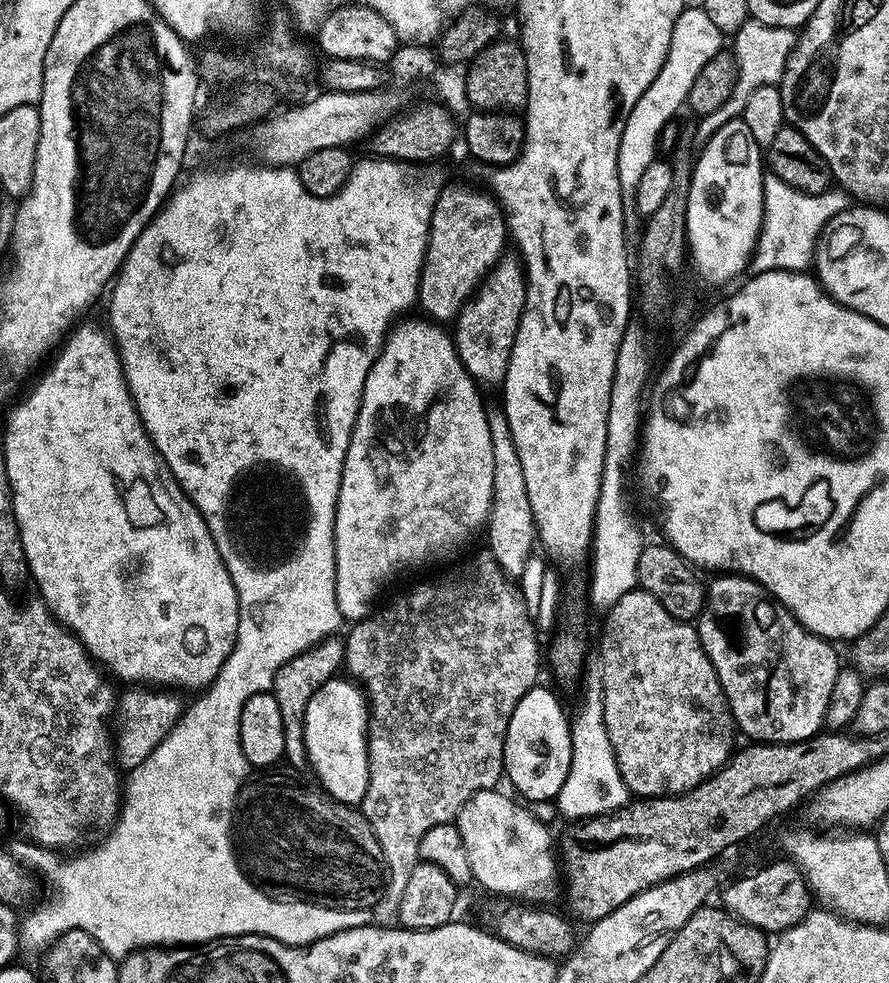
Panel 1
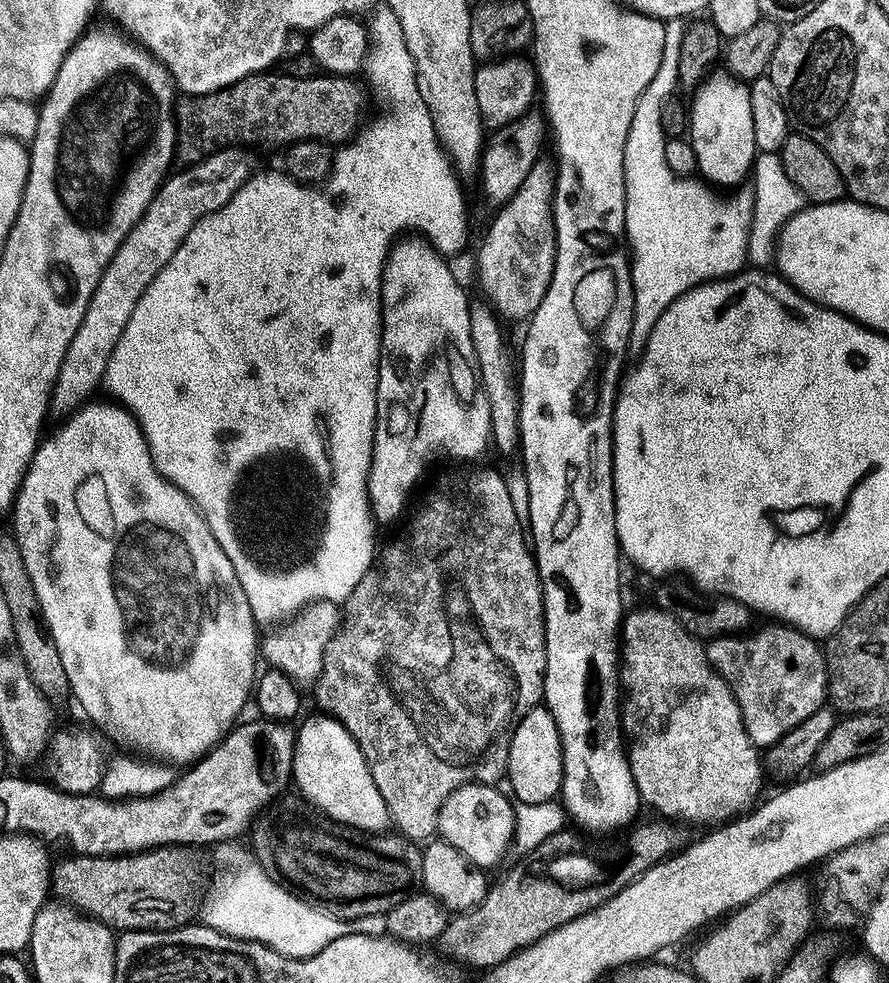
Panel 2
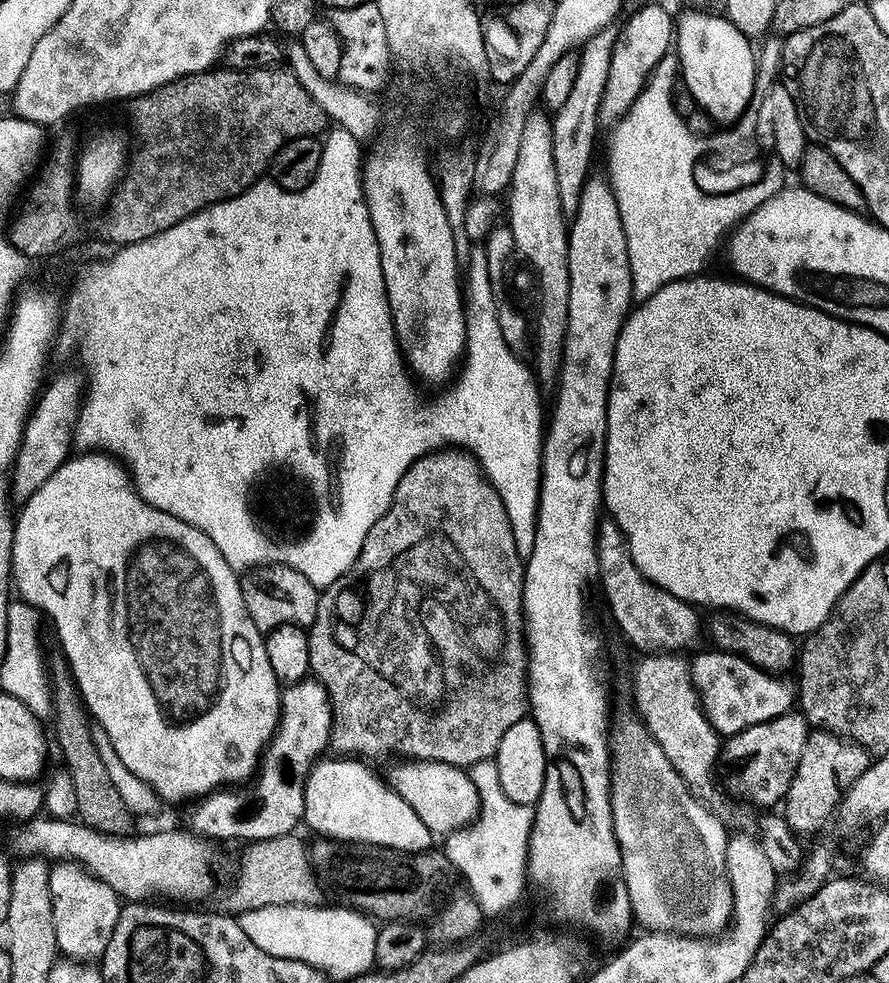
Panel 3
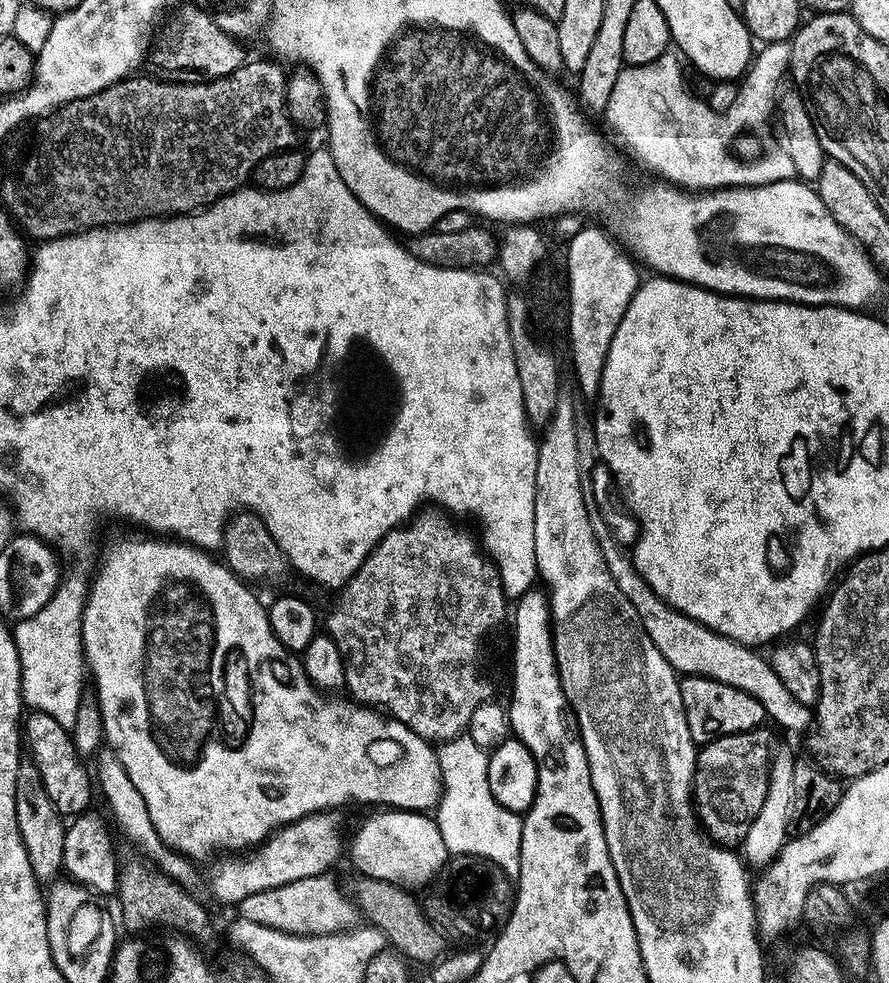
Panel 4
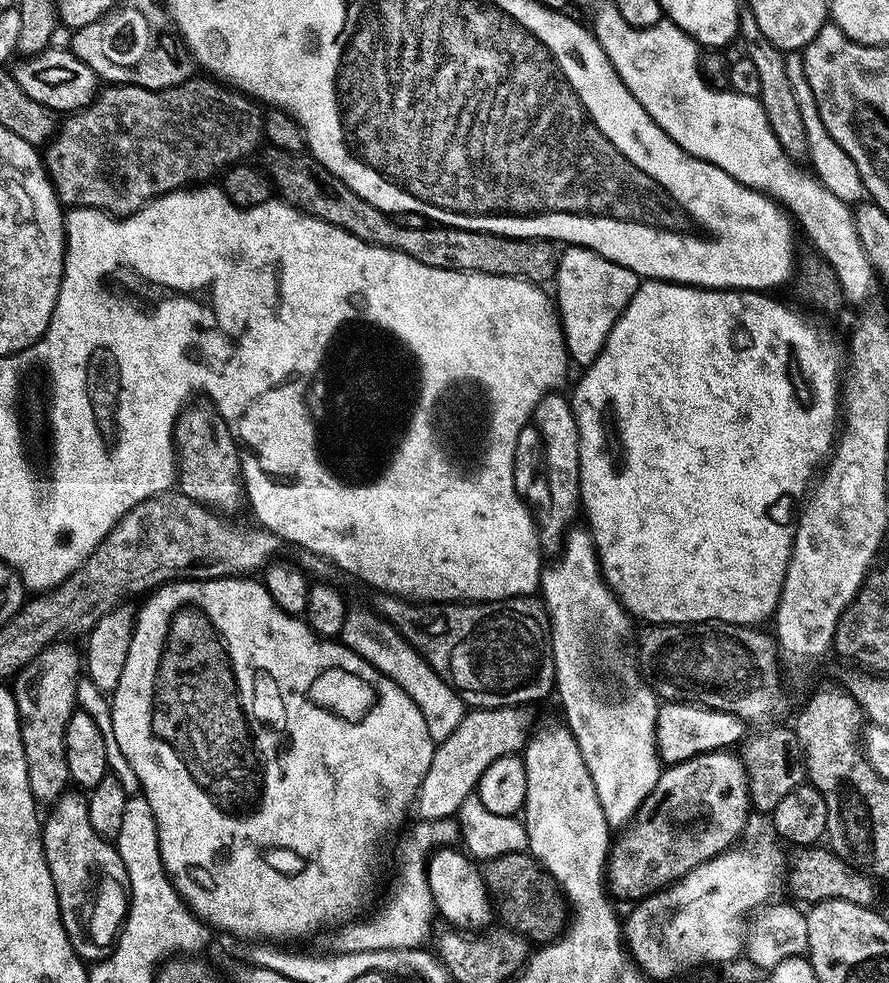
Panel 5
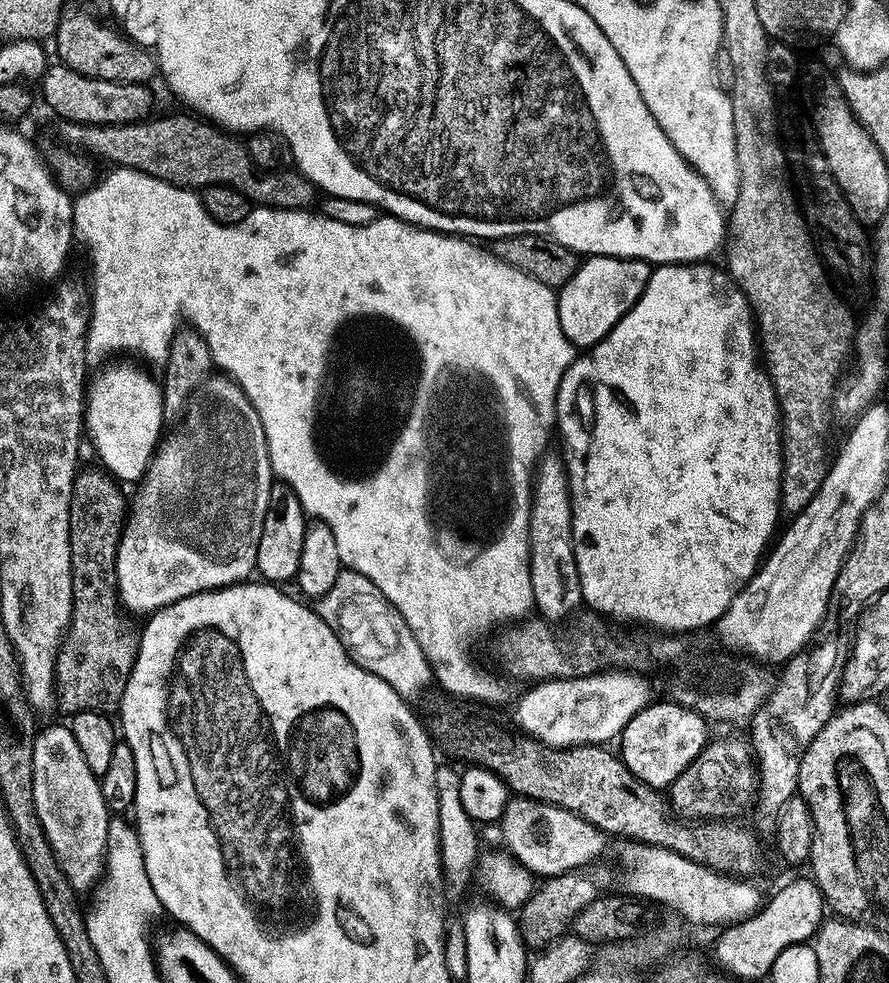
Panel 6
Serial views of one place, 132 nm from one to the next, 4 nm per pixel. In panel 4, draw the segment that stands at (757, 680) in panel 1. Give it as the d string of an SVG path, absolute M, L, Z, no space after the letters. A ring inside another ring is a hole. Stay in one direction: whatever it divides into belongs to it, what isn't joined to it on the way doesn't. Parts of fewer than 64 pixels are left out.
M685 675L680 680L682 706L686 710L686 722L692 735L692 741L697 746L708 744L730 734L751 732L765 723L766 715L761 706L750 694L724 685L720 681L706 676Z

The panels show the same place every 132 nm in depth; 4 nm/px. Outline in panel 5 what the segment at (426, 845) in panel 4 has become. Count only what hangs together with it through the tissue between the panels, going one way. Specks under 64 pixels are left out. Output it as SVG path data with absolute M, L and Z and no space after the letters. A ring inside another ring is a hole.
M455 847L435 849L426 863L426 875L429 880L437 913L449 920L456 930L484 930L494 920L494 909L488 899L488 891L484 885L483 871L473 857L458 851Z

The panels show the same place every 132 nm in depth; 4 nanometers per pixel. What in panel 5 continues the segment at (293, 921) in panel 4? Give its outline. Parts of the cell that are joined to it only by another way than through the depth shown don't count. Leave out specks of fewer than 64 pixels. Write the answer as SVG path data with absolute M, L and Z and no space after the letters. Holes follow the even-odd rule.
M448 817L446 819L436 819L436 820L423 820L417 821L416 826L410 831L406 838L402 842L402 854L400 856L402 860L402 866L400 868L400 880L394 890L394 894L391 896L390 900L387 902L386 906L379 912L378 916L375 919L368 919L363 921L364 919L360 918L357 920L349 921L346 925L343 925L341 928L335 929L335 932L330 938L330 946L329 948L333 953L362 953L366 950L380 950L380 949L412 949L412 948L421 948L425 947L433 937L434 931L432 932L432 922L434 918L436 919L437 910L436 910L436 903L433 900L433 892L430 890L429 880L426 875L426 866L425 864L428 861L428 858L435 851L440 847L453 847L457 845L461 841L461 834L460 834L460 825L459 821L455 817Z

